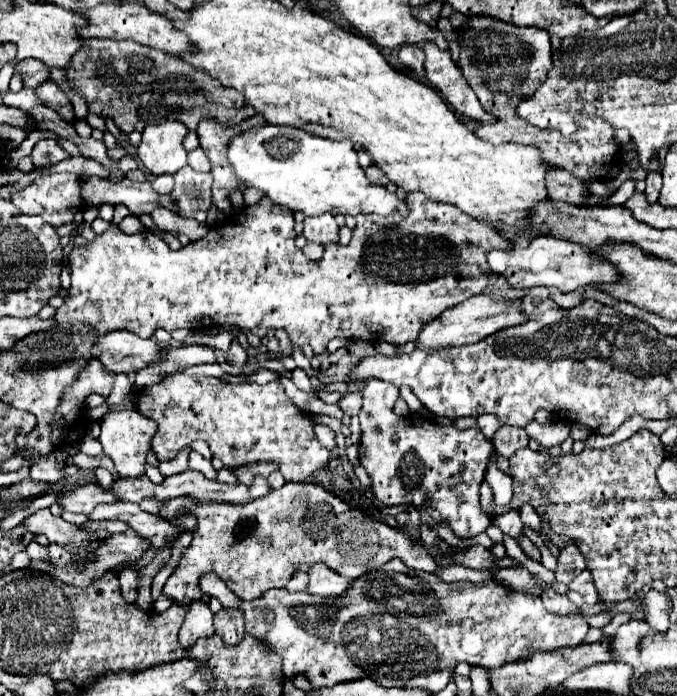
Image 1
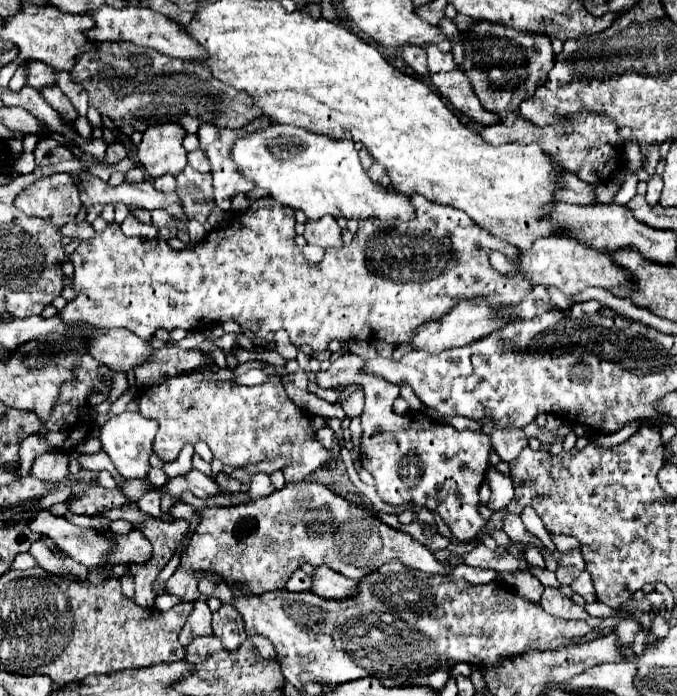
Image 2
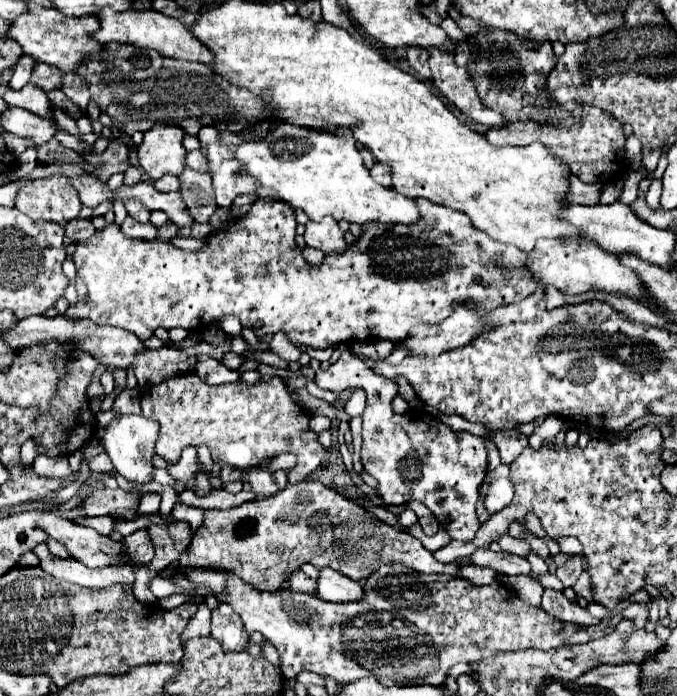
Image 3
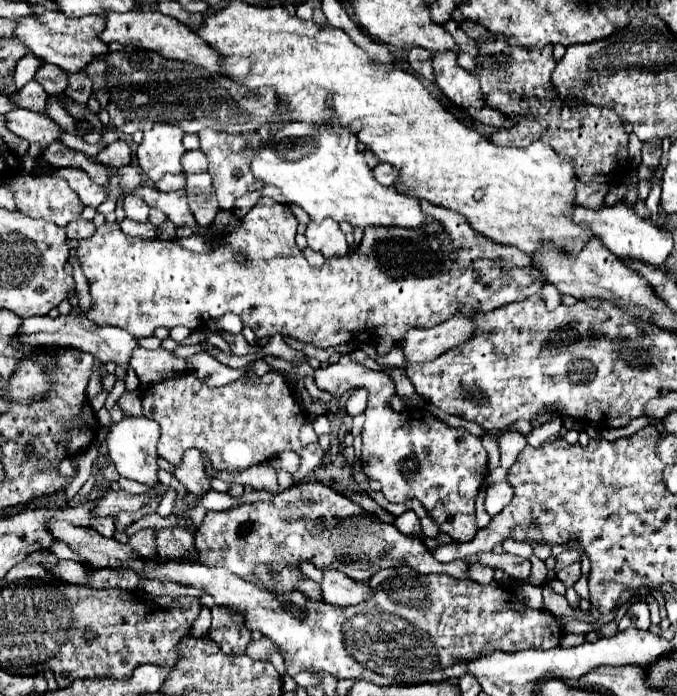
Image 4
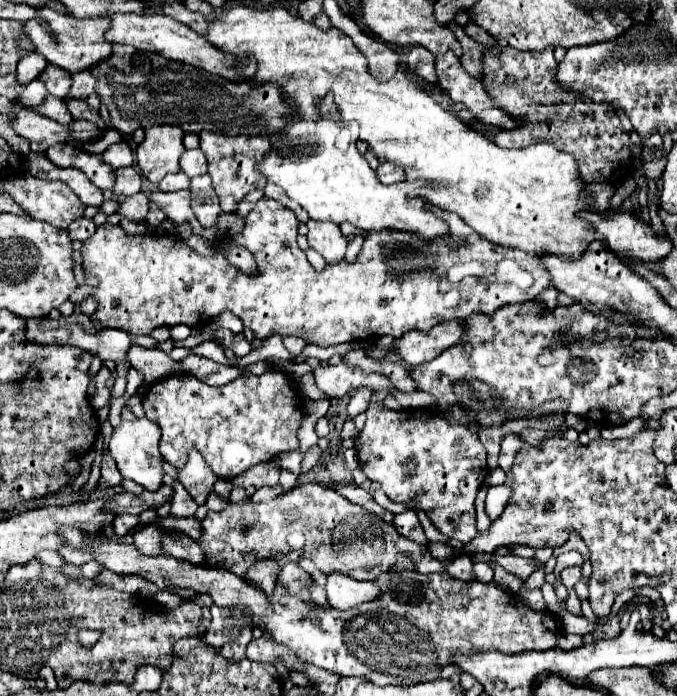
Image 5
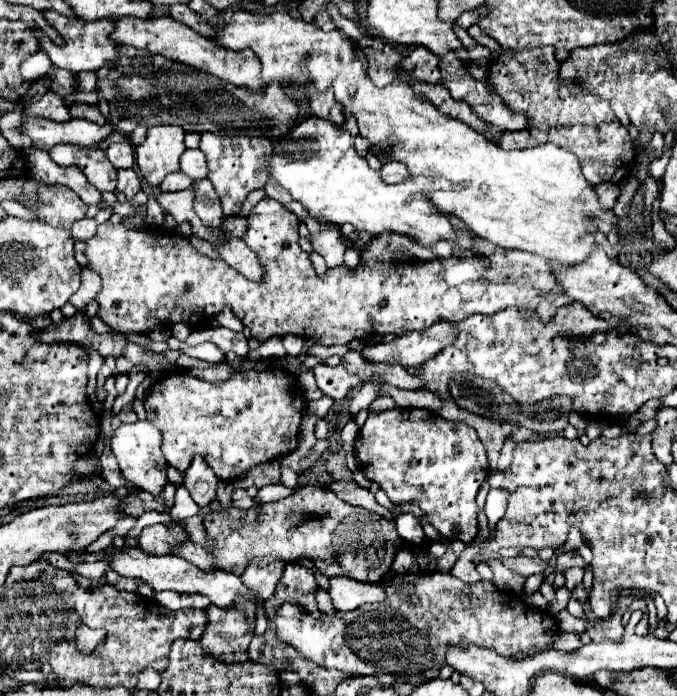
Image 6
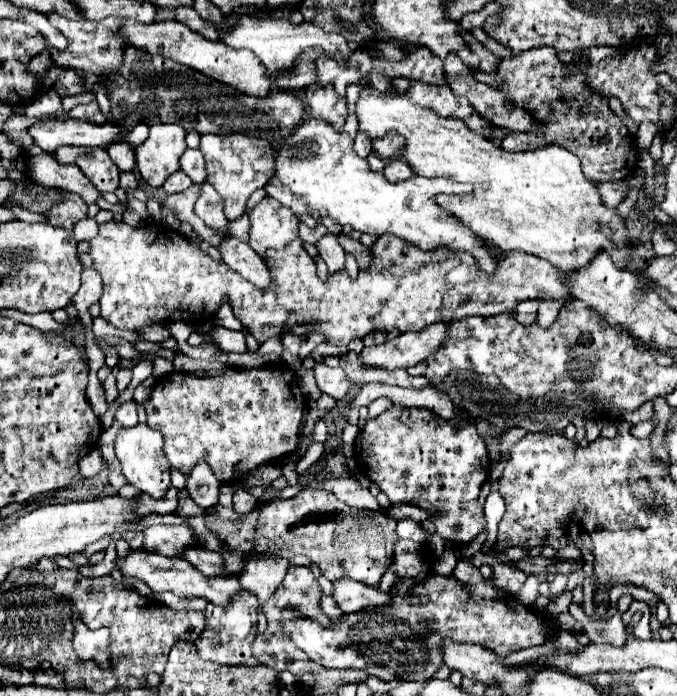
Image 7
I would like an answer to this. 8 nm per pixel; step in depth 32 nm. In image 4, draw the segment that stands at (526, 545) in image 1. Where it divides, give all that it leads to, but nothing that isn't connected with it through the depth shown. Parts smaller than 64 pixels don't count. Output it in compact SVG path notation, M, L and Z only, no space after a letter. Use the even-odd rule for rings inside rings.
M532 556L530 558L530 562L532 562L532 574L530 574L530 578L528 578L528 584L532 584L532 586L542 586L544 584L544 578L546 578L546 564L540 560L540 558L536 558L536 556Z

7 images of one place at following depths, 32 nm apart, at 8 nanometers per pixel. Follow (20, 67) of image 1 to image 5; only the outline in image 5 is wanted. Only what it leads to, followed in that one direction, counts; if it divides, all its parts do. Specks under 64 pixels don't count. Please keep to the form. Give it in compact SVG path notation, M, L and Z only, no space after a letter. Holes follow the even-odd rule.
M48 66L40 74L40 80L46 84L48 92L58 98L66 98L72 86L72 74L68 74L66 70L60 70L58 66Z

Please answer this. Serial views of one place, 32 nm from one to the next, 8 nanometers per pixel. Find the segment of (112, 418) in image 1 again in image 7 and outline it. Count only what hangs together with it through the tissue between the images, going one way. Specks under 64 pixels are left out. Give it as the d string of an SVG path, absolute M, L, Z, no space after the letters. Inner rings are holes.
M138 424L138 426L132 426L132 428L122 428L116 436L116 458L120 460L122 464L122 472L124 476L128 478L128 482L132 486L136 486L140 492L152 496L154 500L160 500L166 496L168 488L172 486L170 484L170 462L162 450L164 446L164 440L162 440L162 434L146 424Z

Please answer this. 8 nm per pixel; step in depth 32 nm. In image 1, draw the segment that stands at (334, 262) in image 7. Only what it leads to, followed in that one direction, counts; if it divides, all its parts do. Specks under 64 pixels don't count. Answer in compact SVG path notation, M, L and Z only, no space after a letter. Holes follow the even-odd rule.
M322 214L316 218L304 220L304 238L308 242L320 244L320 246L338 244L338 230L340 230L340 226L336 224L332 214Z

